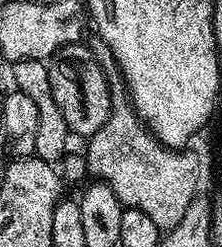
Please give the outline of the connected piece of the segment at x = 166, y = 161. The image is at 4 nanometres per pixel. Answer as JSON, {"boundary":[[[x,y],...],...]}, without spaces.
{"boundary":[[[91,35],[86,38],[85,44],[93,59],[97,59],[97,67],[101,67],[111,92],[111,114],[86,142],[88,174],[104,181],[126,208],[145,211],[145,215],[149,215],[149,219],[157,223],[160,231],[177,227],[189,203],[193,203],[200,192],[198,159],[187,153],[191,151],[170,149],[167,145],[162,145],[150,131],[145,131],[143,122],[131,105],[123,73],[113,59],[113,51],[109,51],[109,43],[105,43],[105,39],[98,35]]]}

